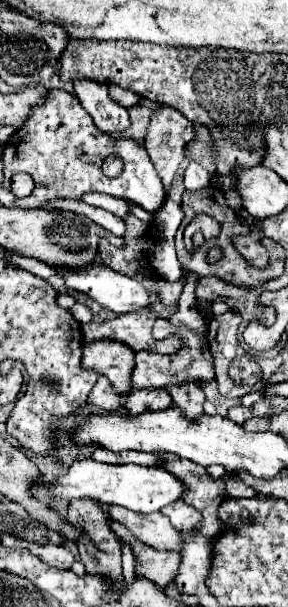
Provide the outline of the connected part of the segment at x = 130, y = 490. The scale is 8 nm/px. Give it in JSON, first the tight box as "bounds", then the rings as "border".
{"bounds":[33,459,189,513],"border":[[[83,459],[77,461],[69,467],[67,475],[57,481],[57,485],[45,485],[45,487],[33,487],[33,495],[41,499],[43,503],[53,505],[55,499],[83,499],[91,497],[107,505],[121,505],[137,513],[155,513],[161,507],[181,499],[189,487],[179,481],[173,473],[169,473],[163,467],[143,467],[143,465],[107,465],[107,463],[97,463],[93,459]]]}

